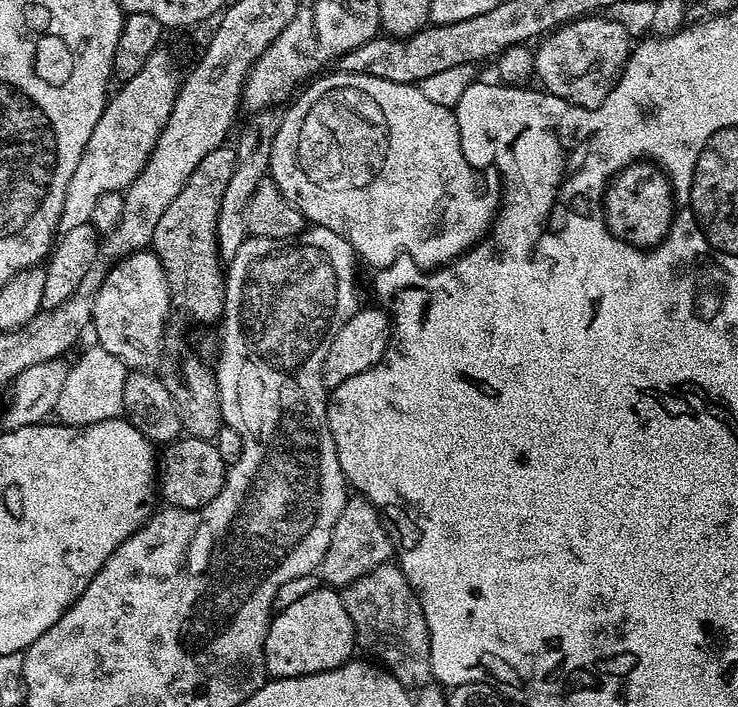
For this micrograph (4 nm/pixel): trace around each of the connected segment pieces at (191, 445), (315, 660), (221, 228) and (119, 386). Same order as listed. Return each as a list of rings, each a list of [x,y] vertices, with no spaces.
[[[185,435],[165,447],[158,456],[158,492],[177,508],[201,508],[224,489],[228,468],[215,443]]]
[[[321,586],[273,615],[264,643],[264,666],[272,678],[318,674],[348,663],[357,648],[354,622],[346,614],[343,595],[331,586]]]
[[[265,108],[262,112],[257,112],[255,114],[249,115],[247,118],[248,125],[245,126],[244,129],[240,132],[240,141],[236,142],[234,144],[235,150],[236,150],[236,165],[234,166],[234,174],[230,176],[230,182],[226,186],[226,190],[224,191],[224,194],[222,198],[220,199],[220,209],[218,210],[218,218],[220,219],[218,223],[216,223],[216,243],[218,245],[218,251],[223,257],[225,261],[232,261],[234,258],[234,254],[236,251],[242,246],[242,242],[246,238],[246,229],[244,226],[244,219],[246,218],[246,206],[250,206],[250,198],[254,198],[254,190],[258,190],[258,186],[261,182],[264,181],[264,179],[268,176],[268,163],[270,162],[270,150],[272,149],[272,143],[274,142],[274,134],[276,133],[276,125],[280,122],[281,113],[277,111],[276,108]]]
[[[99,346],[88,348],[69,367],[66,383],[62,385],[62,394],[58,394],[58,402],[54,413],[61,424],[73,424],[84,428],[94,422],[106,422],[125,415],[126,409],[122,390],[126,386],[129,369],[122,361]]]

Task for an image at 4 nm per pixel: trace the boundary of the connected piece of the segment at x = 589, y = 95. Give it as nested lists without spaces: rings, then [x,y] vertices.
[[[587,15],[583,19],[574,20],[570,26],[561,26],[555,31],[549,32],[539,41],[540,49],[535,49],[535,79],[542,85],[543,91],[554,94],[571,104],[577,104],[583,108],[591,108],[597,102],[603,100],[606,94],[618,82],[620,73],[630,55],[629,37],[621,34],[621,26],[615,18],[603,20],[603,15]]]

